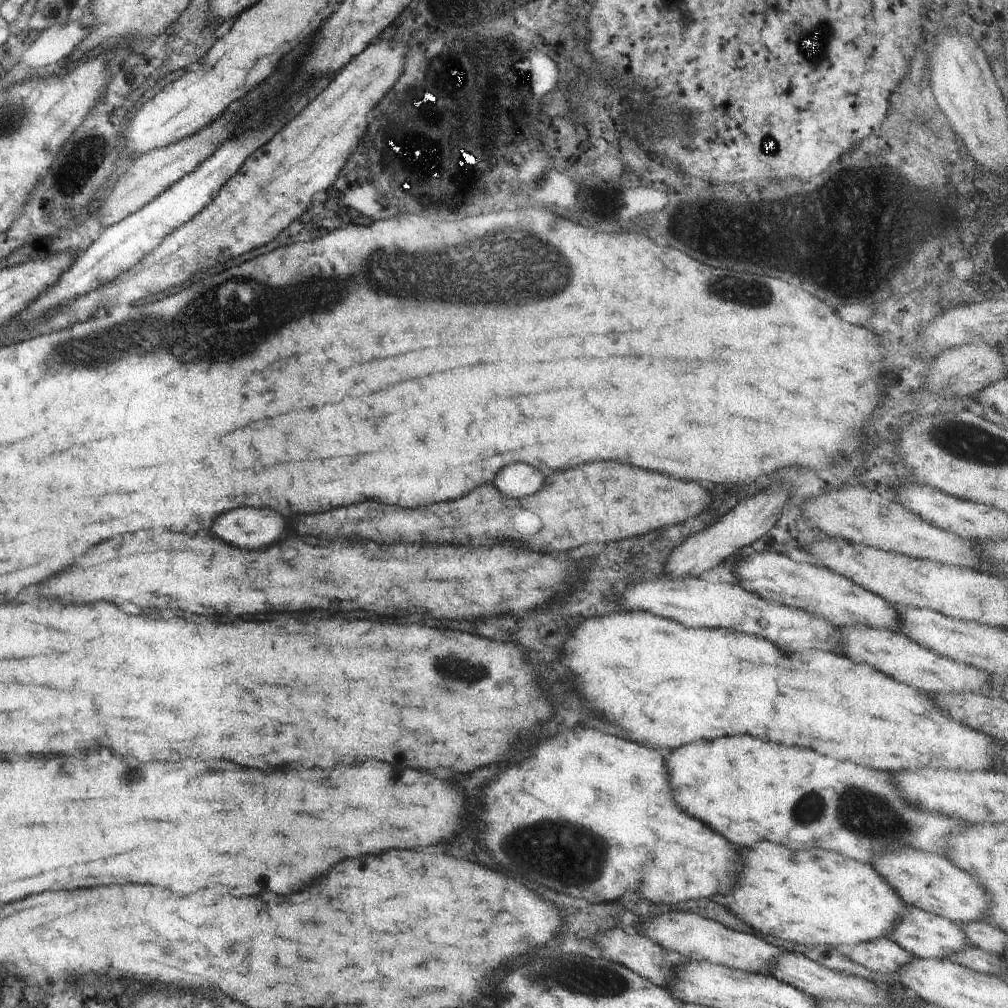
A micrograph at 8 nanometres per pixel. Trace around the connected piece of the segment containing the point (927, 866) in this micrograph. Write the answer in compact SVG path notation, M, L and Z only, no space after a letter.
M916 849L889 850L878 853L871 865L899 893L906 906L915 906L949 918L957 925L968 921L982 921L985 918L987 897L984 889L944 855Z

